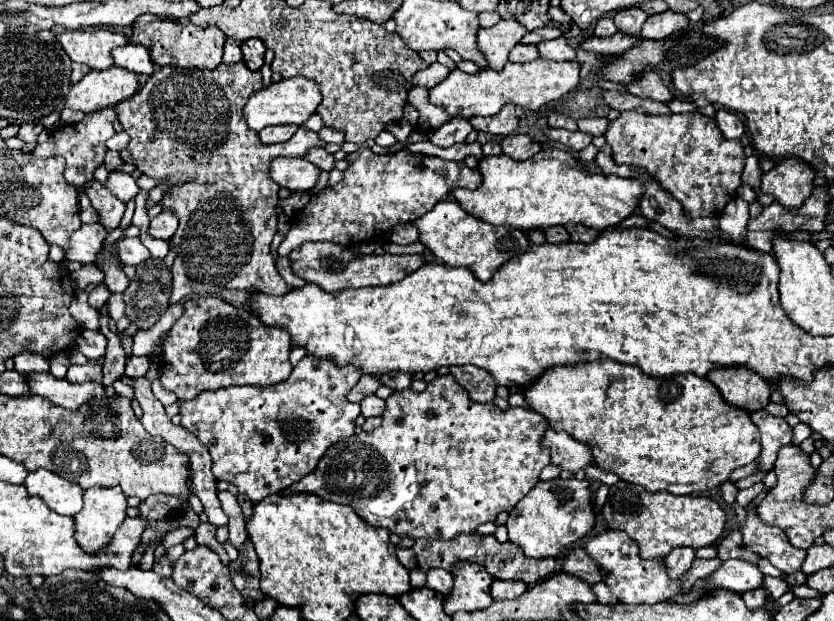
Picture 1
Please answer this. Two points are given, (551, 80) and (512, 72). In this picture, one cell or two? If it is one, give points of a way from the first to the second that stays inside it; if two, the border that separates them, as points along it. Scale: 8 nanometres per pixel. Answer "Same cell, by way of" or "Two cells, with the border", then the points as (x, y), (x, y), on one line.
Same cell, by way of (532, 76)

